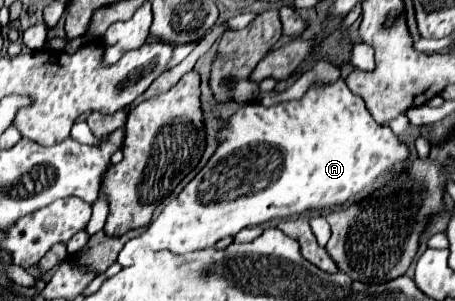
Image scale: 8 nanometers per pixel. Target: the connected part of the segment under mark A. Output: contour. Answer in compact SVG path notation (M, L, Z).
M341 77L329 85L311 85L297 101L283 101L273 107L263 107L257 101L243 103L239 111L225 121L223 129L219 129L217 143L217 151L209 157L207 165L169 205L165 205L165 209L151 221L149 229L141 237L127 241L117 257L119 265L129 267L133 253L139 247L187 253L213 247L219 239L233 237L243 227L255 227L277 219L295 219L303 213L315 213L321 209L339 209L381 175L409 161L409 145L389 127L379 125L365 107L365 101L355 95Z

